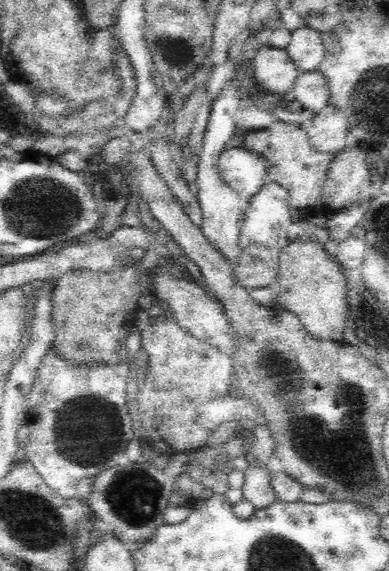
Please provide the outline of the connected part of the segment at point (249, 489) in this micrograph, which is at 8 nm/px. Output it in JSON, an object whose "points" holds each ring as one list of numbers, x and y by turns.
{"points":[[248,467,244,474,242,485,244,498,256,509,272,506,275,501,278,501,271,485,270,472,266,467]]}

